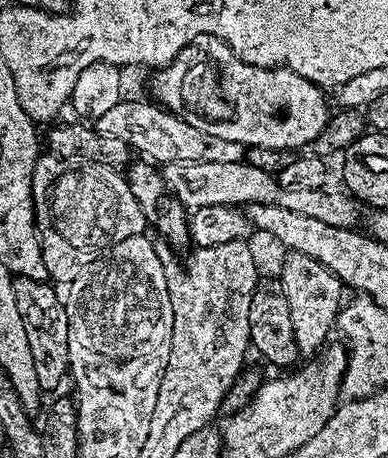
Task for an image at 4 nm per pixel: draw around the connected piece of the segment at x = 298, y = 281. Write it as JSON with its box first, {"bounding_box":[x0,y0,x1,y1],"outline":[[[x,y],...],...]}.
{"bounding_box":[280,252,344,355],"outline":[[[293,252],[286,255],[280,279],[292,314],[292,332],[295,334],[299,355],[317,355],[320,348],[327,345],[330,329],[331,332],[335,329],[338,312],[344,305],[342,282],[332,271],[324,268],[320,260],[312,260],[312,256]]]}

